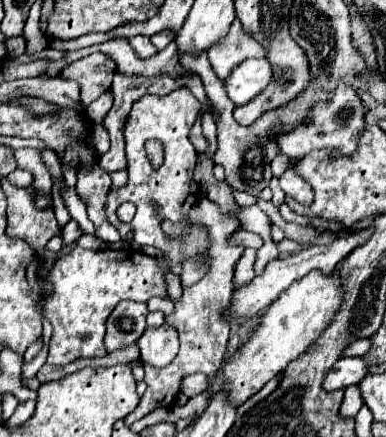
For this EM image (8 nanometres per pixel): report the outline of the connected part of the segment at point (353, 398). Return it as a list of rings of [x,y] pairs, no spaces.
[[[357,384],[345,388],[345,398],[343,398],[343,404],[341,404],[341,414],[343,416],[355,416],[359,412],[359,408],[363,406],[363,396],[361,396],[361,390]]]

